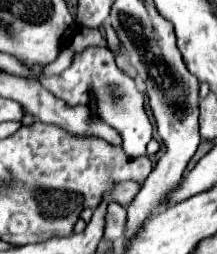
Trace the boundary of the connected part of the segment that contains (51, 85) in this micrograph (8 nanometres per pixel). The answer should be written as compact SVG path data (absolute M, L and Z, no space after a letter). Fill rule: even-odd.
M88 47L86 51L74 57L70 69L66 69L62 75L44 77L38 71L34 71L34 75L48 91L52 91L56 97L72 105L80 105L80 103L88 105L88 93L94 89L98 97L98 115L102 117L104 123L108 123L120 133L124 153L132 159L146 155L146 145L152 139L152 125L144 111L144 93L140 91L136 79L124 75L116 67L114 55L106 47Z

